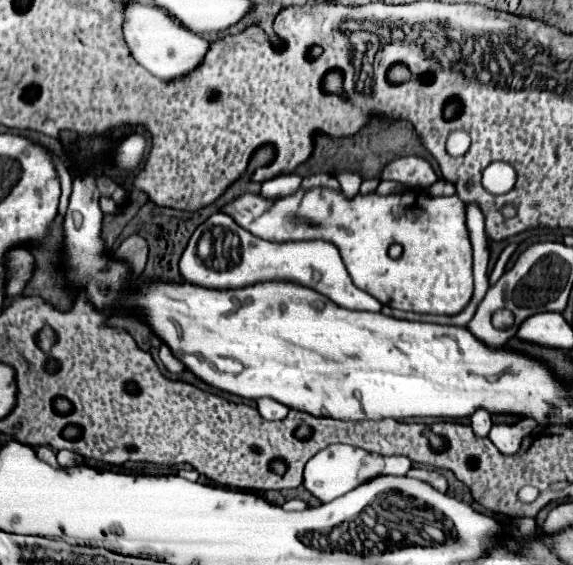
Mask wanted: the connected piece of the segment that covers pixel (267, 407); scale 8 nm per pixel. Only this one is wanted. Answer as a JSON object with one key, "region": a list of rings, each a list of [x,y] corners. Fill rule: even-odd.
{"region":[[[270,399],[258,401],[258,411],[260,411],[260,415],[262,415],[264,419],[268,419],[268,421],[280,421],[280,419],[284,419],[284,417],[288,415],[286,405],[282,405],[282,403],[278,403],[278,401],[270,401]]]}

